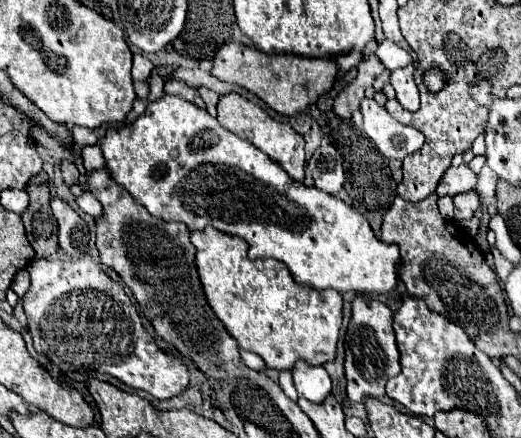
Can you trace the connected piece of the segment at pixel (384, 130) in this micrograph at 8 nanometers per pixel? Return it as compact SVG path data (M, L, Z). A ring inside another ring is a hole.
M364 97L360 103L364 115L364 131L374 141L378 151L388 159L404 159L406 155L418 151L424 143L424 137L418 129L398 123L384 107L374 99Z

